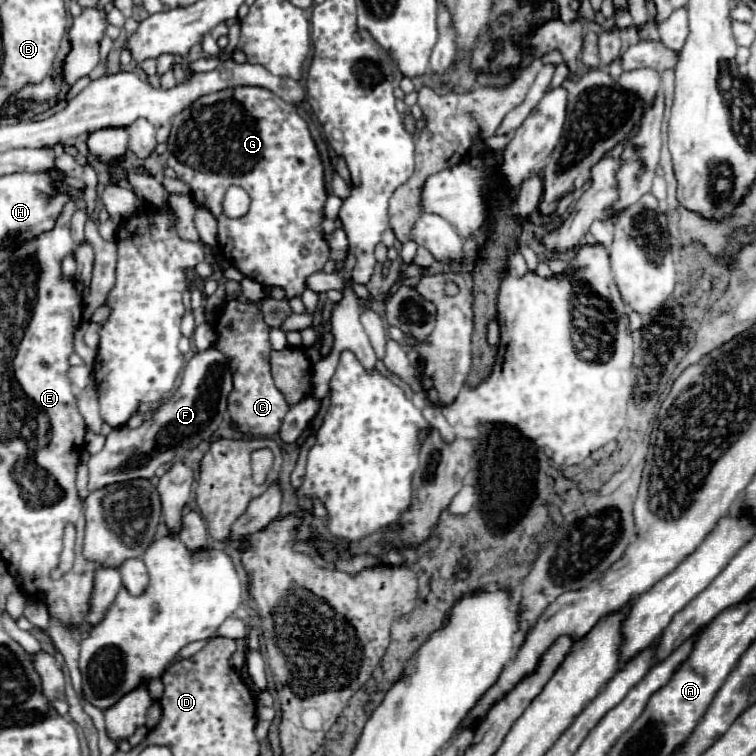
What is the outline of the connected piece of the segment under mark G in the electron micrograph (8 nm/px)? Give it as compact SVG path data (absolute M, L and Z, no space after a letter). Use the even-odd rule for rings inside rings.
M258 86L224 88L206 94L172 118L168 166L176 170L180 180L190 184L194 202L216 214L218 246L226 260L244 276L264 286L280 286L286 290L286 298L294 298L306 290L306 278L324 268L328 260L328 246L320 228L326 202L324 166L308 124L298 116L294 104L284 104L276 94ZM230 186L244 188L252 200L250 212L236 220L222 216L222 200ZM302 248L306 248L308 254L302 254Z

